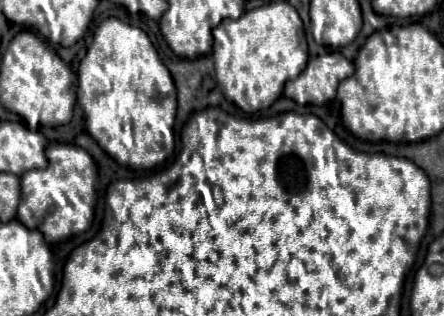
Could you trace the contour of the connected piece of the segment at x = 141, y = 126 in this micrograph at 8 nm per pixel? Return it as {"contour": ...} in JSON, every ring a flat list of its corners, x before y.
{"contour":[[116,17,102,21,94,33,86,57,78,67,78,103,86,117,86,129,92,139,120,165,132,169,152,169,174,153,174,115,176,87,170,71,160,61,148,35]]}

